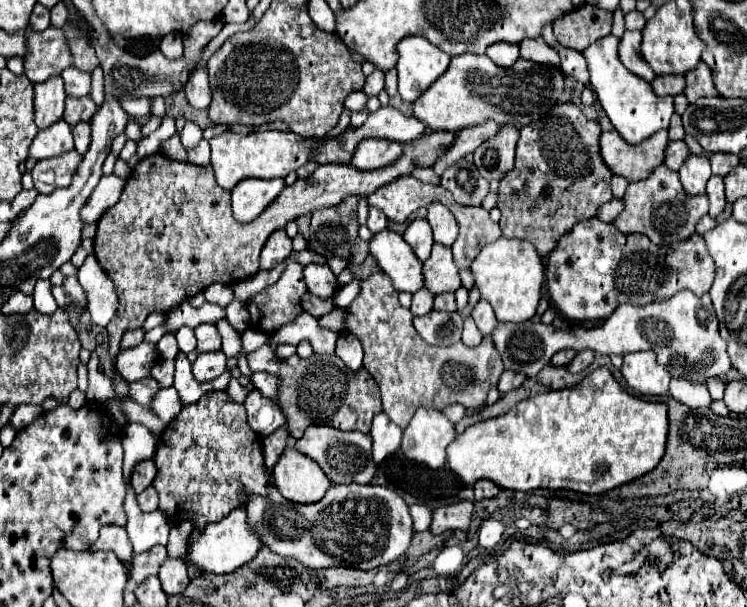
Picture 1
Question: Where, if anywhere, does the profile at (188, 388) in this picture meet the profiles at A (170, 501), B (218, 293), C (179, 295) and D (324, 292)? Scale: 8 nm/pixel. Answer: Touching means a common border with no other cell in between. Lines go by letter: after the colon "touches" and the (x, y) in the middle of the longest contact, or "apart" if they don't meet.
A: touches (202, 395)
B: apart
C: apart
D: apart

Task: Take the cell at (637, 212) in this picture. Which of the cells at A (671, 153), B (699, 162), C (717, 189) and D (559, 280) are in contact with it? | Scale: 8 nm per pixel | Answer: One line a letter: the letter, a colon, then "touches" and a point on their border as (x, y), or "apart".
A: touches (670, 168)
B: touches (684, 188)
C: touches (708, 201)
D: touches (648, 237)

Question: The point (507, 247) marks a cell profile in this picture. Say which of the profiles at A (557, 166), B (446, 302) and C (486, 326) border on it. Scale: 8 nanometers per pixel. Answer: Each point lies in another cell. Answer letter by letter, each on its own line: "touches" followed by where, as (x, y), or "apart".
A: touches (526, 241)
B: apart
C: touches (491, 307)

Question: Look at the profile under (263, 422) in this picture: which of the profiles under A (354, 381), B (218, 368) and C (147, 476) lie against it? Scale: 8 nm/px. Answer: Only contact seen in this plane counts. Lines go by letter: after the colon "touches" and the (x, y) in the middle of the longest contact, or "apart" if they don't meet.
A: touches (280, 411)
B: apart
C: apart

